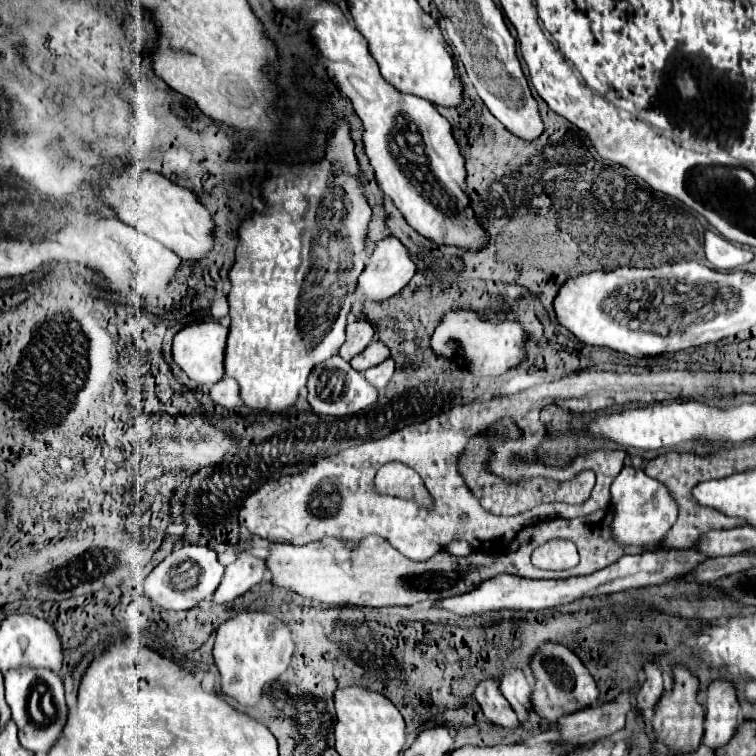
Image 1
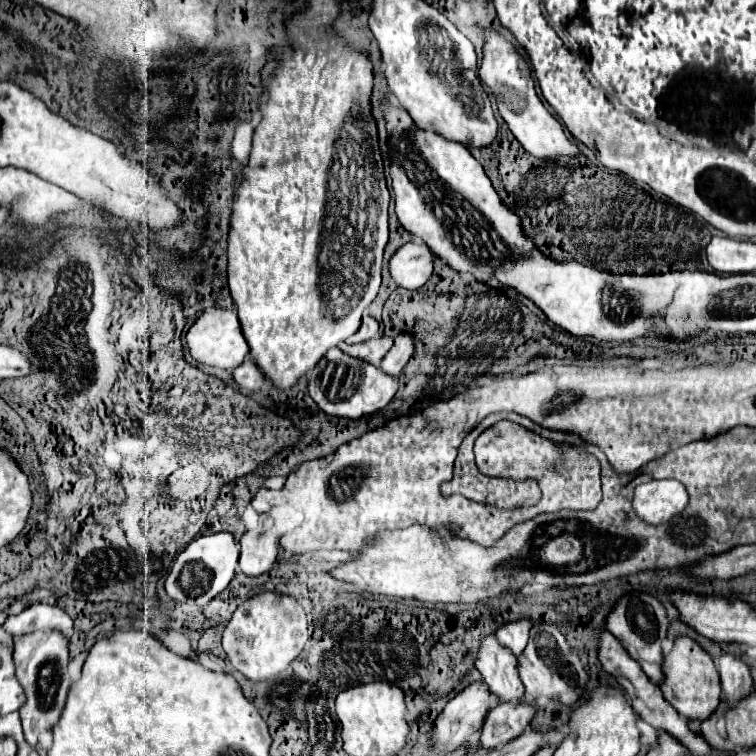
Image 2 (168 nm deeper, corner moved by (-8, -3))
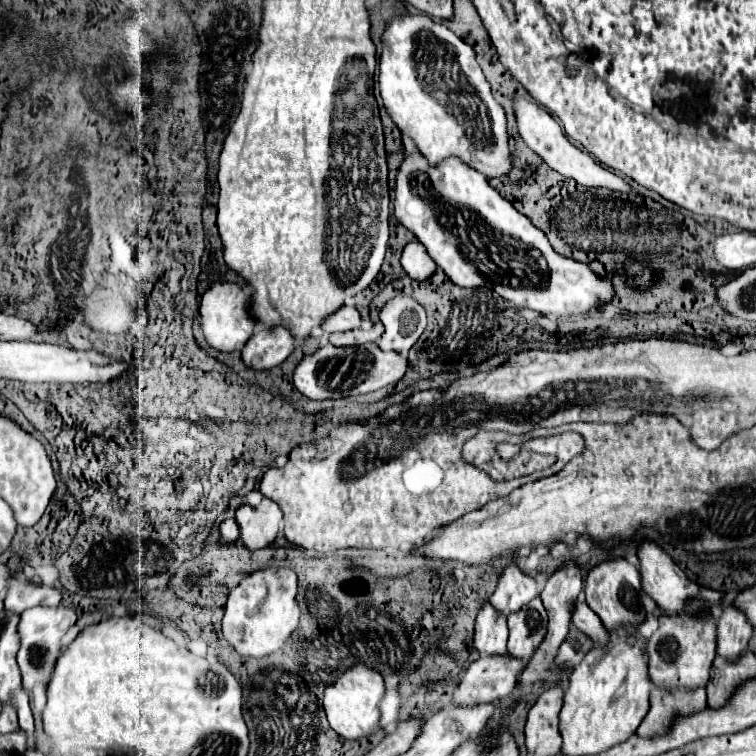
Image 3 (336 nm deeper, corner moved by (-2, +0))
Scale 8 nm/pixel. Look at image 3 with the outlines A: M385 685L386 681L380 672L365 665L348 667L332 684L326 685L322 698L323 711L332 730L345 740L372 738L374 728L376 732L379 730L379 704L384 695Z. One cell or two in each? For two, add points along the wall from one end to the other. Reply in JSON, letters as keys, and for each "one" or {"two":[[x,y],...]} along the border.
{"A":"one"}

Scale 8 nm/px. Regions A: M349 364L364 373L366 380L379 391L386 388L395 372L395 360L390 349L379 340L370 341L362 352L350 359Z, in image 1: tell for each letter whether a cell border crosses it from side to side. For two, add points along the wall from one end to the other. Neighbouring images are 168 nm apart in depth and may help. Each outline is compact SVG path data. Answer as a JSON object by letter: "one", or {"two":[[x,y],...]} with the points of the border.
{"A":{"two":[[390,357],[386,357],[363,372]]}}

